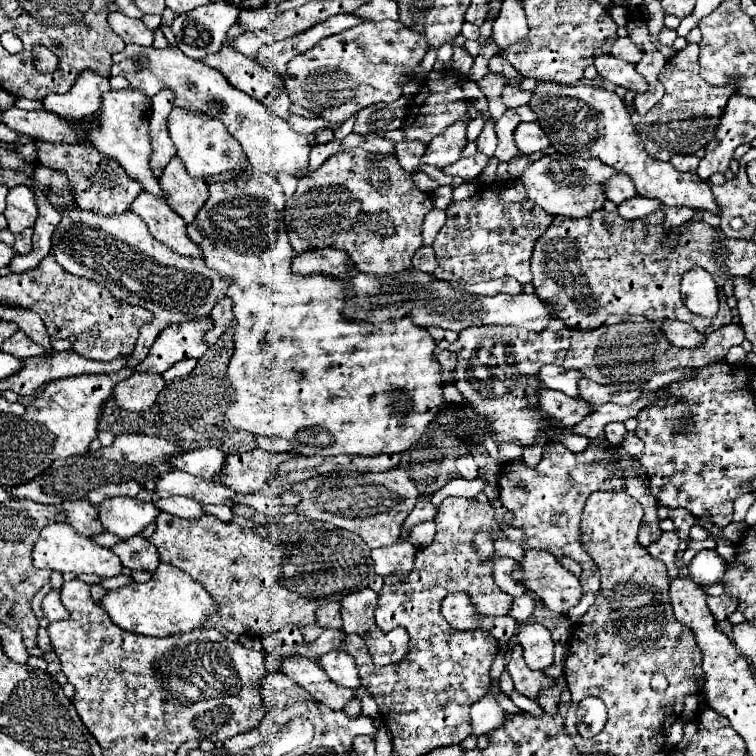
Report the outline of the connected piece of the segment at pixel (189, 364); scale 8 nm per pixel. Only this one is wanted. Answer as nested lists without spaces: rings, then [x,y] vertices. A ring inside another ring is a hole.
[[[187,358],[187,360],[181,360],[181,362],[177,362],[177,364],[173,364],[167,372],[163,372],[161,376],[169,382],[169,380],[173,380],[173,378],[179,378],[179,376],[185,376],[185,374],[189,374],[193,368],[195,368],[195,360],[193,358]]]

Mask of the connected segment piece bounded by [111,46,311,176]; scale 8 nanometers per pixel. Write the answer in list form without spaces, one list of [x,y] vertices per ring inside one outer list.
[[[125,46],[123,52],[113,56],[111,74],[127,78],[131,86],[145,90],[149,96],[155,96],[163,88],[171,88],[175,90],[177,106],[199,110],[211,118],[221,120],[227,126],[229,134],[235,136],[243,146],[243,152],[247,154],[251,166],[259,172],[267,174],[287,172],[293,176],[303,176],[309,164],[311,146],[305,136],[293,132],[289,124],[277,114],[271,114],[263,102],[233,88],[225,80],[225,76],[221,76],[221,72],[209,68],[201,60],[185,56],[179,48],[157,50],[143,46]]]

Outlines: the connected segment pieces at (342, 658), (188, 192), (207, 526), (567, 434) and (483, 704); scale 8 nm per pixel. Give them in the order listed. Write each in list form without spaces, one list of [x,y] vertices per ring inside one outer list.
[[[331,650],[321,656],[319,664],[323,666],[325,674],[331,680],[339,680],[341,686],[349,686],[353,690],[359,686],[359,674],[355,668],[355,660],[347,652]]]
[[[175,156],[163,170],[161,174],[161,186],[167,192],[167,204],[189,224],[195,220],[197,210],[205,204],[209,198],[209,186],[213,182],[227,182],[235,174],[243,174],[243,170],[233,168],[229,172],[217,174],[217,176],[207,176],[195,180],[193,176],[187,176],[187,168],[183,168],[183,162]]]
[[[243,504],[233,506],[231,522],[221,522],[219,518],[209,514],[203,514],[195,520],[159,514],[157,530],[149,540],[157,546],[161,562],[171,564],[193,576],[219,604],[219,612],[209,618],[209,624],[255,638],[265,638],[281,630],[285,624],[295,624],[299,628],[313,626],[317,606],[341,602],[345,596],[365,588],[375,576],[369,556],[371,548],[357,534],[345,532],[333,524],[307,520],[303,516],[287,520],[271,518]]]
[[[570,428],[563,430],[552,430],[549,435],[553,440],[560,441],[571,452],[583,452],[591,444],[589,438],[573,434]]]
[[[491,682],[489,692],[471,706],[471,724],[473,724],[473,734],[481,736],[487,734],[495,728],[501,728],[503,720],[507,718],[507,714],[503,712],[503,708],[499,706],[497,698],[499,698],[499,682]]]

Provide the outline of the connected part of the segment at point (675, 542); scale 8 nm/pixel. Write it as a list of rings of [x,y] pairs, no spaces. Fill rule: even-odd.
[[[663,532],[661,538],[659,538],[655,544],[651,544],[651,546],[647,548],[651,556],[659,558],[661,562],[665,562],[669,580],[679,576],[679,570],[677,570],[675,564],[673,564],[673,558],[675,558],[675,554],[677,554],[679,542],[681,542],[681,540],[679,540],[677,532]]]

